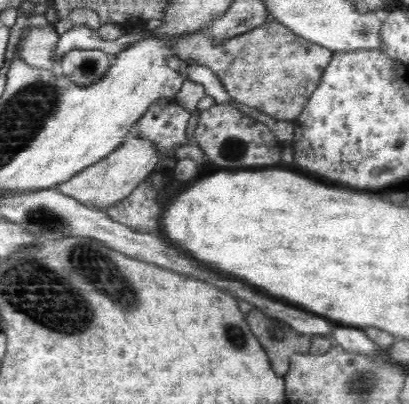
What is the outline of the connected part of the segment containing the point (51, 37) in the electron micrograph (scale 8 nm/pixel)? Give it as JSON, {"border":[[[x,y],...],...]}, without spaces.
{"border":[[[48,24],[43,25],[43,27],[33,27],[33,29],[26,34],[25,39],[19,41],[17,48],[19,48],[19,54],[21,54],[22,60],[25,61],[27,65],[55,71],[58,69],[59,63],[54,61],[54,53],[52,53],[52,51],[55,49],[54,46],[57,39],[59,39],[59,34],[54,25]]]}

